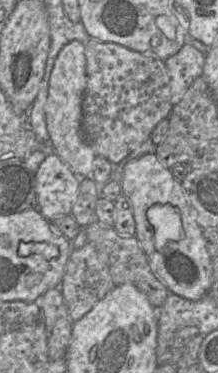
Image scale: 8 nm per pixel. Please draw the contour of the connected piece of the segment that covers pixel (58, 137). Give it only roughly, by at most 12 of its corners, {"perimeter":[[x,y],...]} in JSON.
{"perimeter":[[85,46],[60,50],[45,116],[53,150],[78,177],[96,154],[81,131]]}

